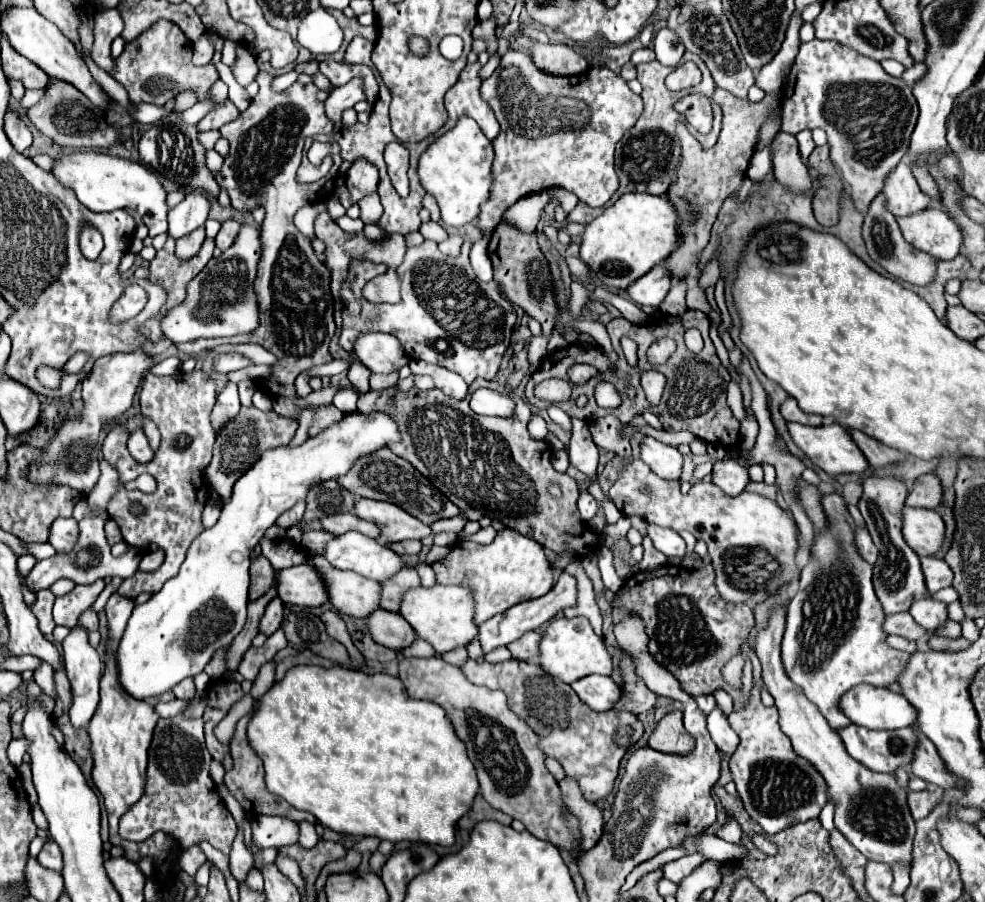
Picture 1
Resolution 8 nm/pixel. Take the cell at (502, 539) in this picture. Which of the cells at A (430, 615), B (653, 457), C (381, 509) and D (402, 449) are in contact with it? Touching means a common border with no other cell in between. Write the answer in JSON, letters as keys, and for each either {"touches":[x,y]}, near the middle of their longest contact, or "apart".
{"A":{"touches":[472,596]},"B":"apart","C":"apart","D":{"touches":[525,535]}}

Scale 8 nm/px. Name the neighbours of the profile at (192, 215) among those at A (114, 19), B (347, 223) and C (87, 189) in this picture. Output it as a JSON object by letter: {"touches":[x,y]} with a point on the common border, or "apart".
{"A":"apart","B":"apart","C":{"touches":[167,220]}}

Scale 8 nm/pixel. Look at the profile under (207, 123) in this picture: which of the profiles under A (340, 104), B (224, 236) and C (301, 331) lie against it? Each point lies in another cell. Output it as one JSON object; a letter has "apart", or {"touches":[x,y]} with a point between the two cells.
{"A":"apart","B":"apart","C":{"touches":[230,121]}}

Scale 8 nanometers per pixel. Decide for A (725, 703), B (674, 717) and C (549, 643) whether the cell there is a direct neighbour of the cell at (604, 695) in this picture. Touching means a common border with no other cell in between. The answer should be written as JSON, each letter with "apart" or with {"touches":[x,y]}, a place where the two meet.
{"A":"apart","B":"apart","C":{"touches":[590,675]}}

